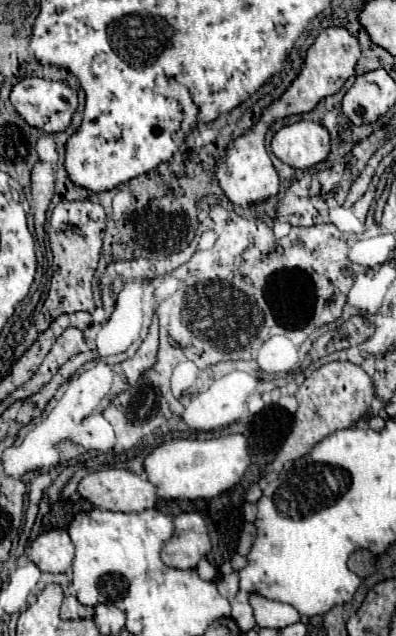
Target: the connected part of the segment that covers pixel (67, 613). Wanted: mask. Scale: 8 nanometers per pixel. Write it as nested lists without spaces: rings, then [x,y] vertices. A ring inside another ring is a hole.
[[[67,595],[67,597],[63,599],[61,617],[63,617],[63,619],[81,619],[83,615],[89,615],[89,613],[87,613],[87,607],[83,607],[73,595]]]

